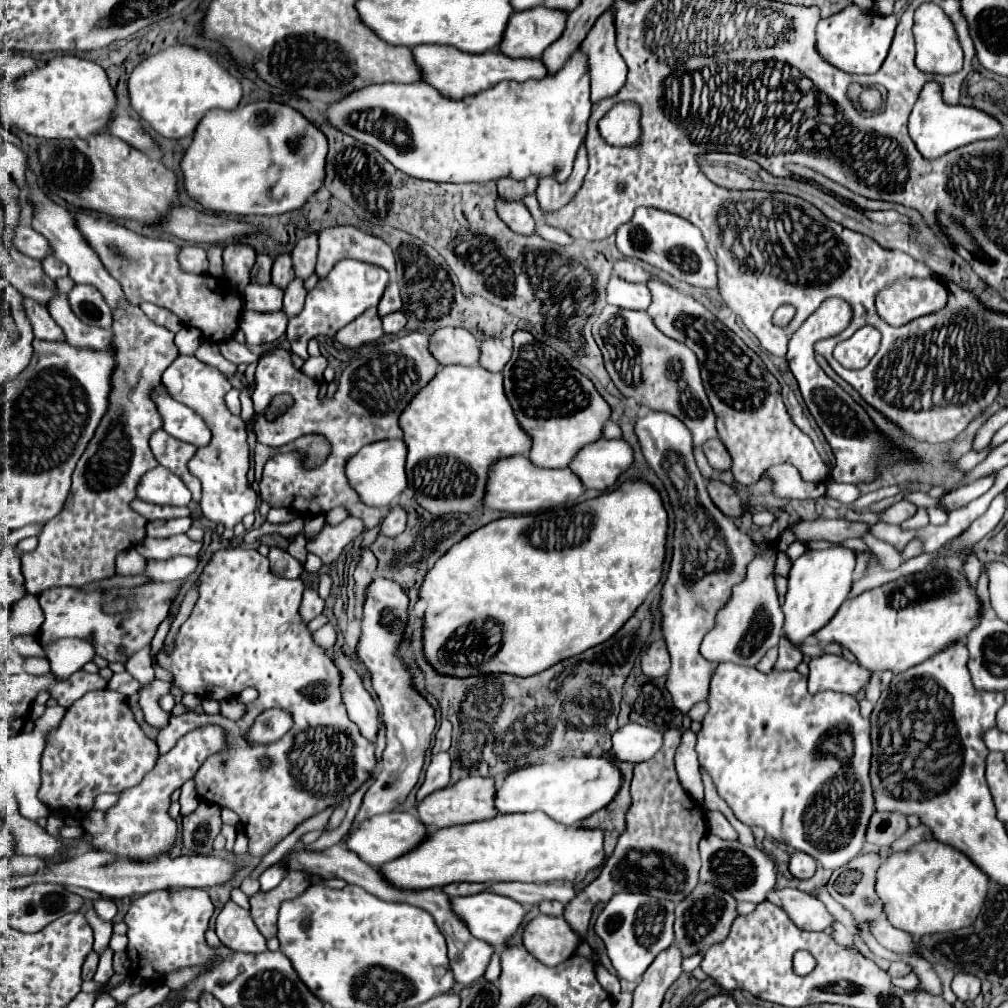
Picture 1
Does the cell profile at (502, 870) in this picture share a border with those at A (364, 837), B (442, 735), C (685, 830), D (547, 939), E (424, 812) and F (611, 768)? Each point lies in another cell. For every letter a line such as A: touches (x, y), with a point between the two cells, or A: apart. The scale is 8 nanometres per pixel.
A: touches (407, 852)
B: apart
C: touches (604, 863)
D: apart
E: touches (464, 823)
F: touches (542, 812)

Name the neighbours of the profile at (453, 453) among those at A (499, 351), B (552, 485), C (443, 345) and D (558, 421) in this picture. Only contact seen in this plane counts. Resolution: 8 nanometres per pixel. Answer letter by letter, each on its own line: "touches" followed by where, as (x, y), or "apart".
A: touches (488, 370)
B: touches (493, 467)
C: touches (459, 365)
D: touches (515, 414)

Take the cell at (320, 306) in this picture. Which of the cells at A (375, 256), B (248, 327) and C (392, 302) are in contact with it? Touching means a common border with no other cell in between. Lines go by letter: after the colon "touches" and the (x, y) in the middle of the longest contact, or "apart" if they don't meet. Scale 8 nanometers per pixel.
A: touches (358, 260)
B: touches (286, 327)
C: touches (384, 292)

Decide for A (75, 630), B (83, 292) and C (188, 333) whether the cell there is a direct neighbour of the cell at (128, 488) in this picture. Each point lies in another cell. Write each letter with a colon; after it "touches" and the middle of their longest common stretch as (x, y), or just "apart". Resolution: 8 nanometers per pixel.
A: touches (60, 586)
B: touches (111, 318)
C: touches (175, 344)

